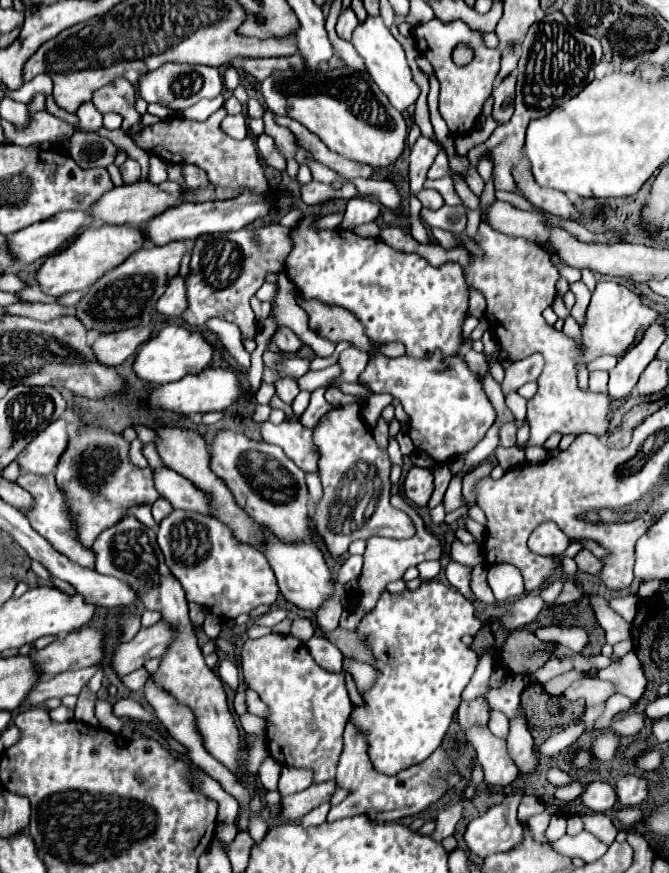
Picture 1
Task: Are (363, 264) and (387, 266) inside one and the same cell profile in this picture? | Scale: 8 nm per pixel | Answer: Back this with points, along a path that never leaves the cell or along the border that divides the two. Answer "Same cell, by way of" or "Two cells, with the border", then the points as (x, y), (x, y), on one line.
Same cell, by way of (375, 265)

